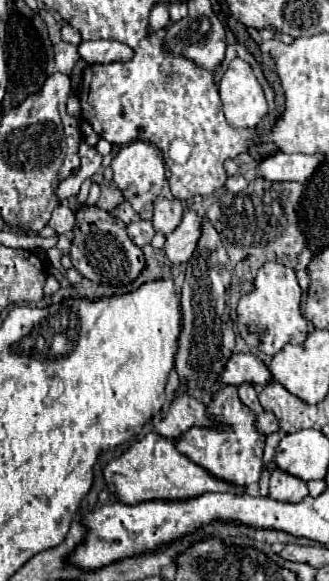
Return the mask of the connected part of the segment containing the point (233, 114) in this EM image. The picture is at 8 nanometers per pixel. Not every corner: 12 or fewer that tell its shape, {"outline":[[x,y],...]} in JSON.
{"outline":[[234,58],[220,82],[232,128],[256,128],[268,104],[252,68]]}

